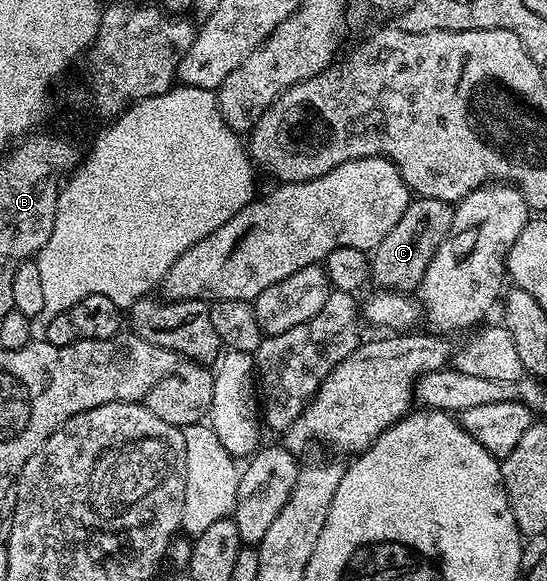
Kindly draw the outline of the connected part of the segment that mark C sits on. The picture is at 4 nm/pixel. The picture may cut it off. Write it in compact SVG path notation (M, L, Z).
M415 196L404 215L400 215L400 223L396 223L372 250L370 276L373 284L382 291L409 294L417 290L424 279L424 271L428 271L428 263L432 263L432 255L436 255L436 247L444 243L453 218L451 202Z

